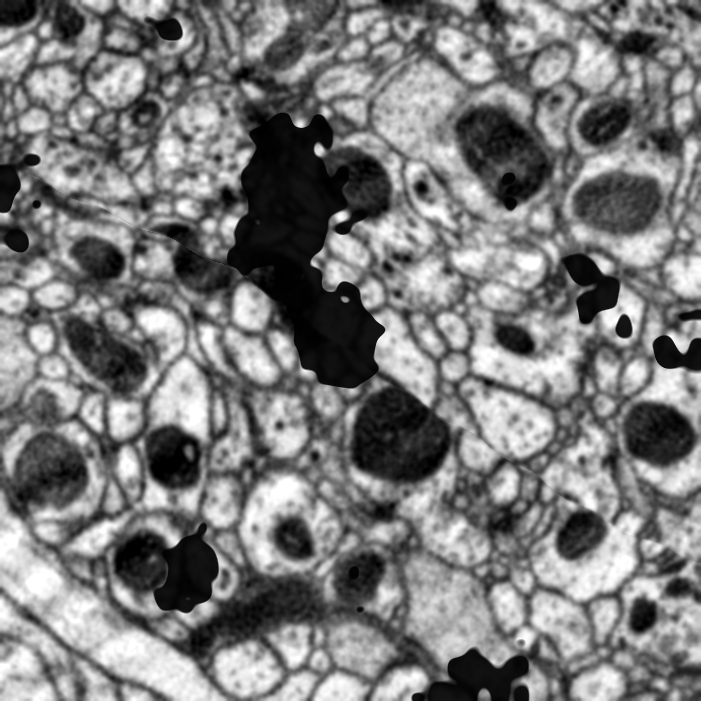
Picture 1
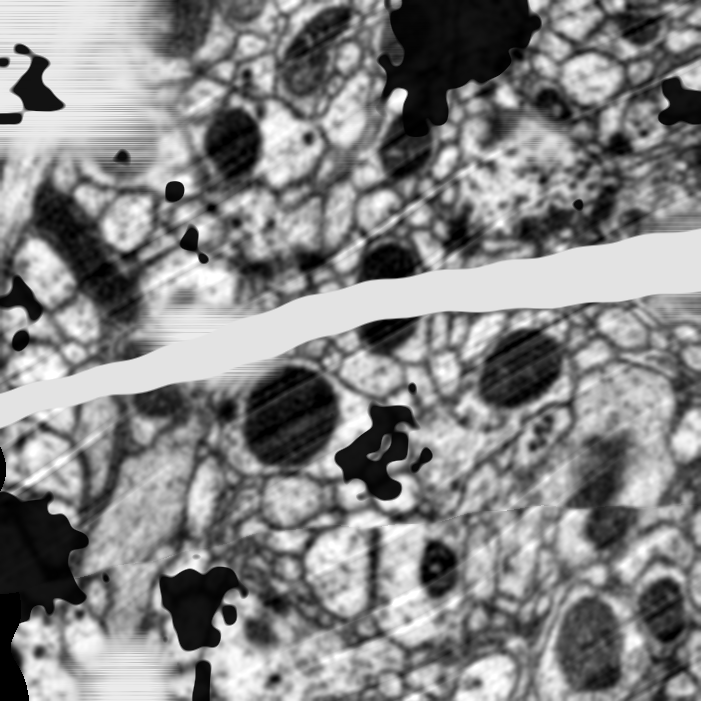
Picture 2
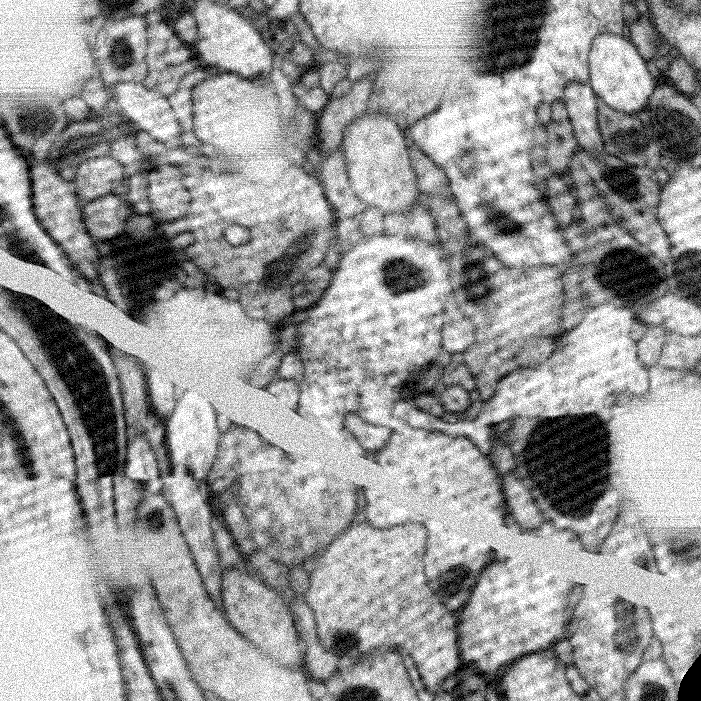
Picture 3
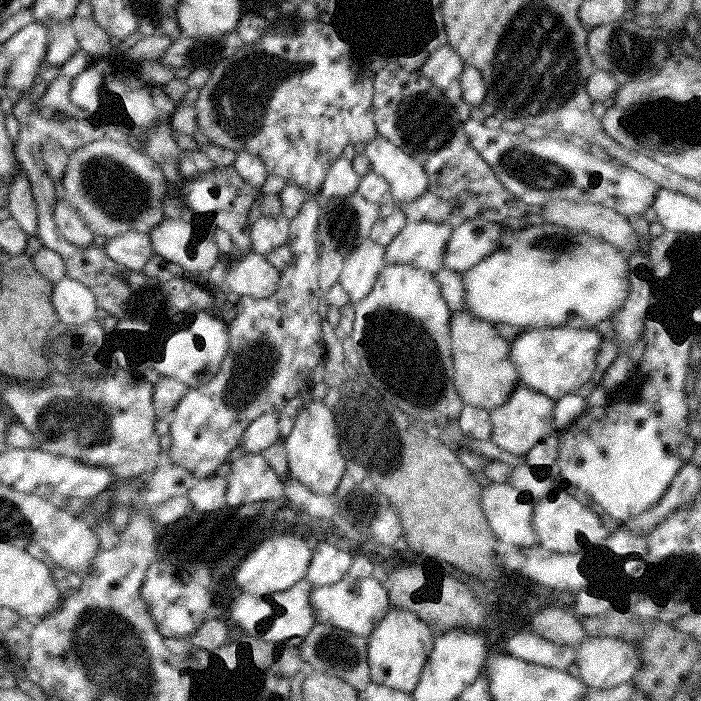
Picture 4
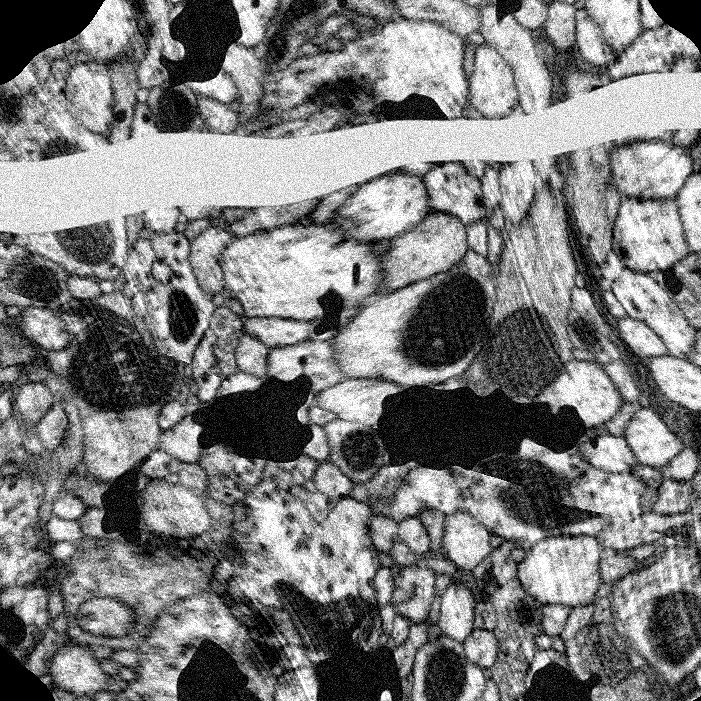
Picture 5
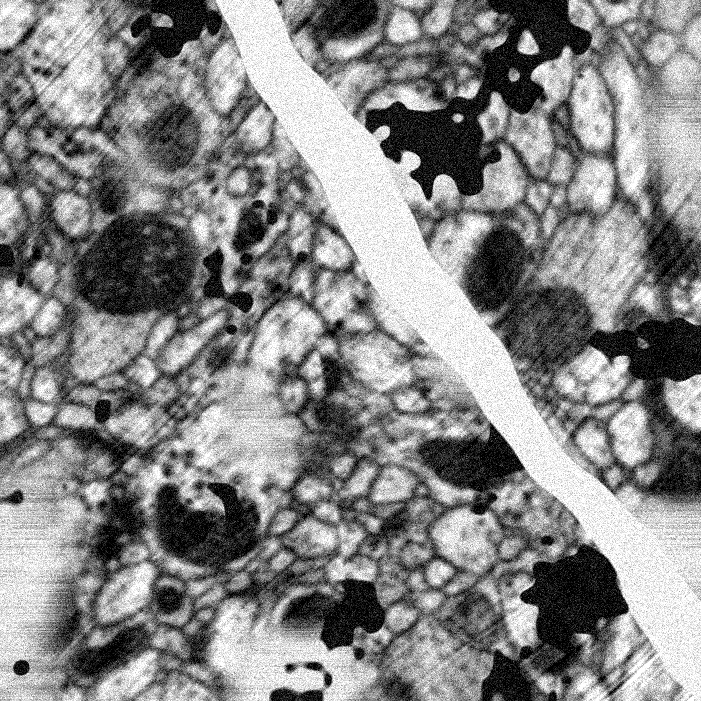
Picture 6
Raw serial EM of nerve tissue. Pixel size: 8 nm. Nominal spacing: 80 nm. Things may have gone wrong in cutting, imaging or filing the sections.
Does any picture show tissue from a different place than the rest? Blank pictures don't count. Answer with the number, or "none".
3

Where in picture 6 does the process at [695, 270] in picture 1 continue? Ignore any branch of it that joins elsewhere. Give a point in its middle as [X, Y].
[226, 76]

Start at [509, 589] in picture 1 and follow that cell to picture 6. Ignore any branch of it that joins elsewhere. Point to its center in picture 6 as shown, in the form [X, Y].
[592, 186]

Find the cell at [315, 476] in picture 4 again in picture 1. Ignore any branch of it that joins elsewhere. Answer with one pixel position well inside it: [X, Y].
[286, 532]

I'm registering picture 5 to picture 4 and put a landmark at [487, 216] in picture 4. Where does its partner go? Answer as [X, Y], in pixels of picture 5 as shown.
[236, 327]

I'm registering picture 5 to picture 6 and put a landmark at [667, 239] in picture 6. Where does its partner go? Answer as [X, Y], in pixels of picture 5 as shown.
[584, 239]

